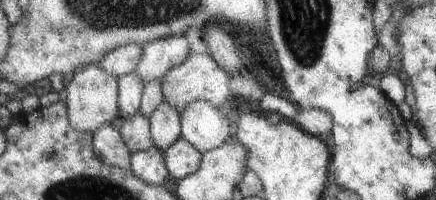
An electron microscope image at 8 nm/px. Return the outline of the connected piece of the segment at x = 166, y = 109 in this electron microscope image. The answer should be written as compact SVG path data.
M165 99L150 117L154 145L165 153L182 138L182 121L179 111Z

